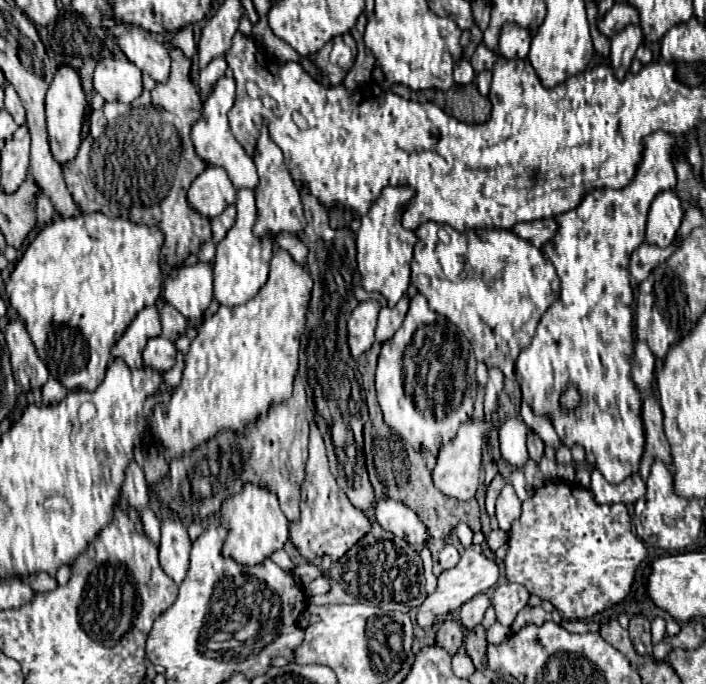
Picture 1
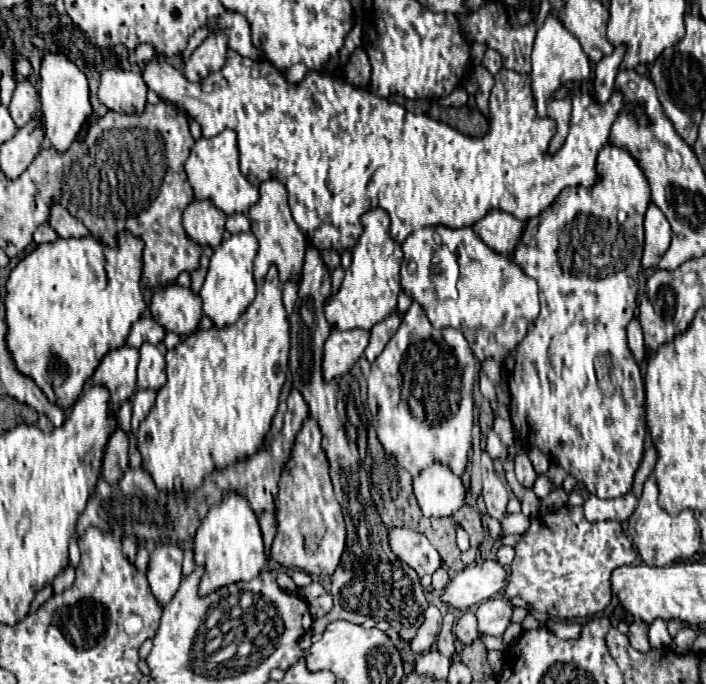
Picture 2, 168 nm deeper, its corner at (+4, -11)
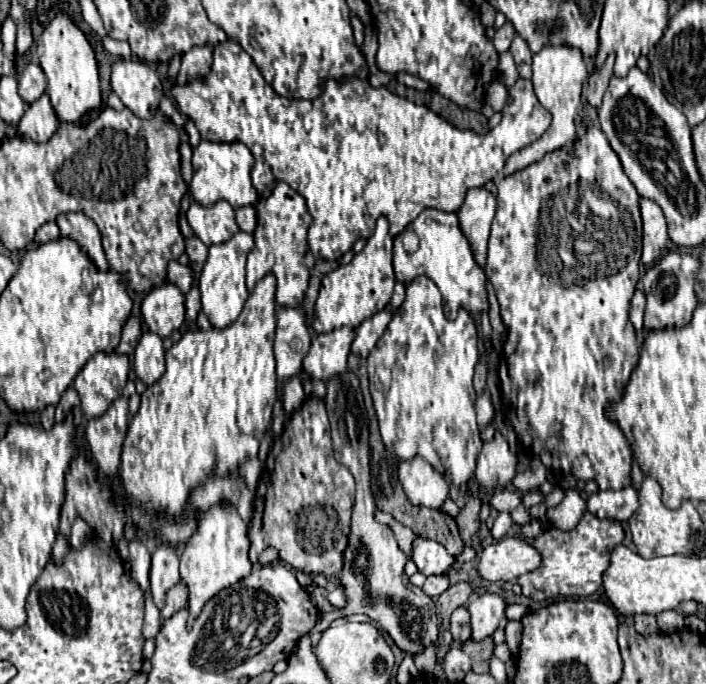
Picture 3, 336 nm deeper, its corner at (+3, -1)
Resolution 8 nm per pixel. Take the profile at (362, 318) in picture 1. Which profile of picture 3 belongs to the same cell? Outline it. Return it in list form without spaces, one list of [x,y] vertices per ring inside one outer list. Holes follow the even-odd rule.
[[[348,327],[316,335],[312,339],[308,355],[304,357],[302,371],[310,379],[320,379],[320,381],[328,381],[344,373],[352,341],[354,341],[354,331]]]

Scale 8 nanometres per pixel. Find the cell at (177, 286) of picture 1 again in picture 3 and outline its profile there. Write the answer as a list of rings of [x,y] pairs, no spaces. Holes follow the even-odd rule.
[[[164,283],[144,297],[140,311],[148,331],[168,337],[184,323],[184,295],[176,285]]]

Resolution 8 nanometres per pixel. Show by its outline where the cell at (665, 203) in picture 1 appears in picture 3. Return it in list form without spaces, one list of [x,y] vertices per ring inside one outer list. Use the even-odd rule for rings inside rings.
[[[640,199],[640,213],[644,223],[644,235],[642,235],[642,263],[652,265],[662,257],[662,251],[668,245],[668,233],[666,233],[666,219],[662,209],[650,201]]]

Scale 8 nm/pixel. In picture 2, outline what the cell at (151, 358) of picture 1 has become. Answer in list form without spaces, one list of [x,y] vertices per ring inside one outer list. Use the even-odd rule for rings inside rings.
[[[143,343],[139,349],[139,365],[137,365],[137,387],[139,389],[161,389],[167,379],[165,371],[165,355],[151,343]]]

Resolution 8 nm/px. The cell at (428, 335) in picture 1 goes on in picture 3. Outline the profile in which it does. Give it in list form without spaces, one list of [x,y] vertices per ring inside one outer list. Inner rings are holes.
[[[416,277],[406,287],[404,303],[394,313],[384,335],[368,355],[370,393],[386,449],[406,461],[414,459],[416,455],[422,455],[436,471],[446,477],[450,485],[456,487],[466,485],[472,479],[476,457],[482,449],[474,411],[476,393],[472,387],[472,375],[478,357],[478,331],[472,315],[466,309],[458,309],[454,321],[446,319],[442,311],[440,291],[428,277]]]

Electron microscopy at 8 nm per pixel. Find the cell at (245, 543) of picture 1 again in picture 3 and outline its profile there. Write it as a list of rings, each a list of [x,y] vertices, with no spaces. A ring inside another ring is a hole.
[[[214,505],[202,515],[198,531],[190,537],[180,557],[180,581],[188,587],[188,625],[194,623],[210,597],[238,583],[250,573],[252,565],[248,561],[248,545],[248,523],[240,519],[236,509]]]

